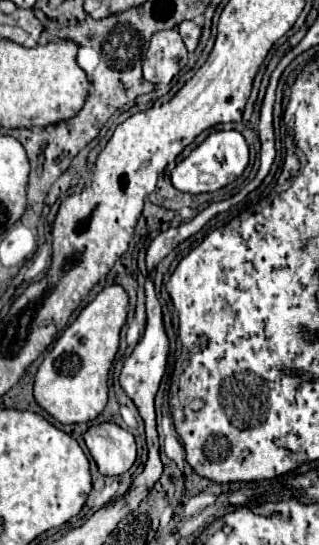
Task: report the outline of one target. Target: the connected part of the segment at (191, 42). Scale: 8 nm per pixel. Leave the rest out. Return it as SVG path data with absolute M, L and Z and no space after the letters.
M183 21L179 27L179 33L183 35L183 41L185 41L185 45L187 45L187 49L189 49L189 53L193 53L195 51L195 47L197 47L197 43L199 43L199 37L201 37L201 25L197 25L195 21Z

